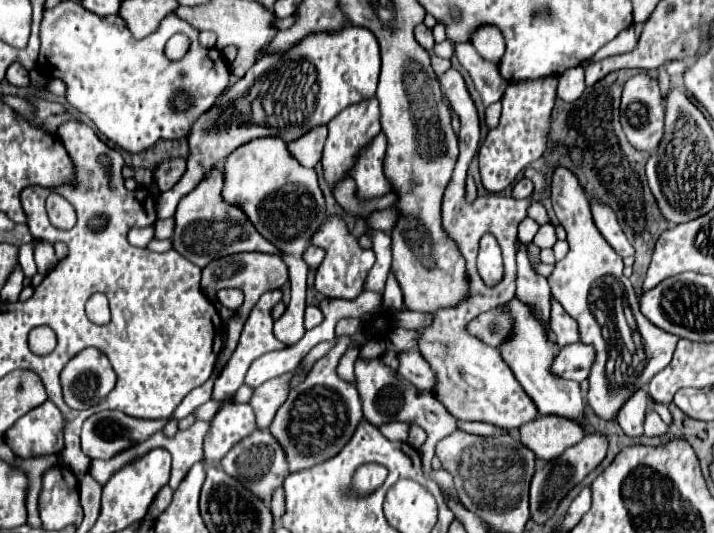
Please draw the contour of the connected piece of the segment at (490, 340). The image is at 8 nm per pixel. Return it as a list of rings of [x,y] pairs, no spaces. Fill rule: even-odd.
[[[501,307],[481,313],[469,323],[469,331],[491,347],[499,347],[509,337],[509,329],[513,329],[513,323],[509,321],[509,313],[501,313]]]

